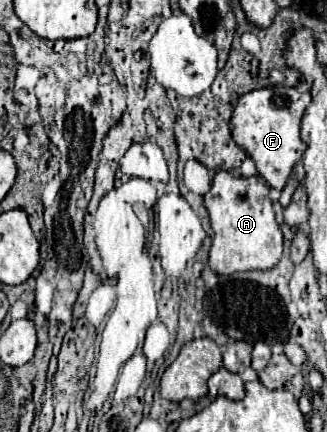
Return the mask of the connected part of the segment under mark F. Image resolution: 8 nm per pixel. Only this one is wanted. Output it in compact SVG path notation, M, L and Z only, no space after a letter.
M263 87L249 91L239 97L233 117L231 117L231 135L233 141L247 151L247 155L255 161L259 175L273 189L283 189L293 165L303 157L307 145L299 137L301 117L311 103L309 91L299 91L297 87Z

